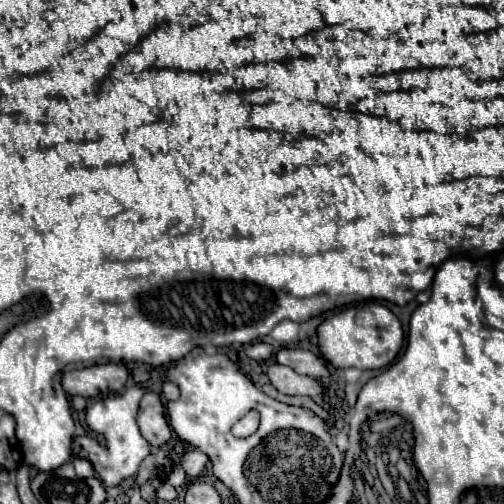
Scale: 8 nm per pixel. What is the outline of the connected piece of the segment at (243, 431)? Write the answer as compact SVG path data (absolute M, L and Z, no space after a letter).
M249 411L245 417L241 417L235 425L233 425L233 435L235 437L249 437L253 431L257 431L259 425L259 415L257 411Z

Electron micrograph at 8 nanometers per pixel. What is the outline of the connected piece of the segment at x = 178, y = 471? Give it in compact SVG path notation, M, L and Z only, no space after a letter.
M173 455L173 459L175 459L175 467L173 467L171 475L167 477L167 483L171 483L173 487L183 487L185 481L187 481L187 475L185 475L185 471L181 469L181 465L177 465L177 457L175 457L175 455Z

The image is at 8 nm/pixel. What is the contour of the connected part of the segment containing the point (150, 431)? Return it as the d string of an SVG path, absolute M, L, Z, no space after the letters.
M149 391L149 393L141 399L137 423L139 423L139 429L141 429L143 437L145 437L151 445L157 445L157 447L159 447L159 445L163 445L163 439L169 439L167 411L165 411L165 405L163 405L159 393Z

